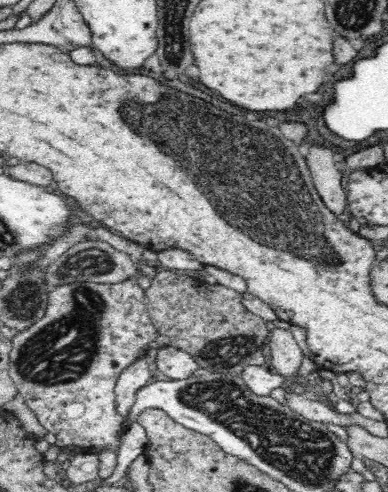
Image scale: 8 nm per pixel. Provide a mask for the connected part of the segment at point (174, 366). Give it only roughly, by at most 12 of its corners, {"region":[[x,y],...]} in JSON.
{"region":[[170,345],[157,349],[159,372],[173,380],[200,368],[190,352]]}

